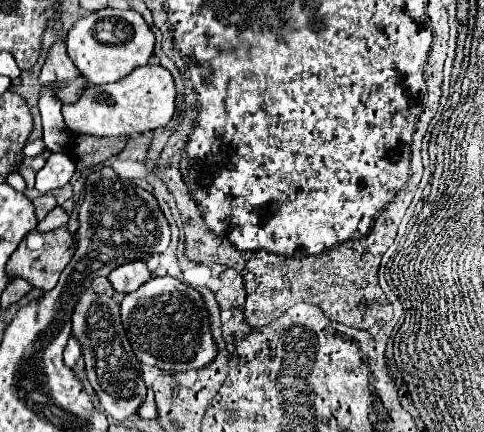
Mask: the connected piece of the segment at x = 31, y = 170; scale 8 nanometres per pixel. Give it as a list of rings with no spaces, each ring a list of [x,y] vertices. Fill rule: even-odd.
[[[44,149],[44,153],[40,153],[36,157],[24,157],[24,161],[22,161],[22,165],[20,165],[18,171],[24,177],[28,189],[34,187],[34,177],[40,171],[40,167],[44,167],[44,163],[48,161],[48,157],[50,157],[50,149]]]

